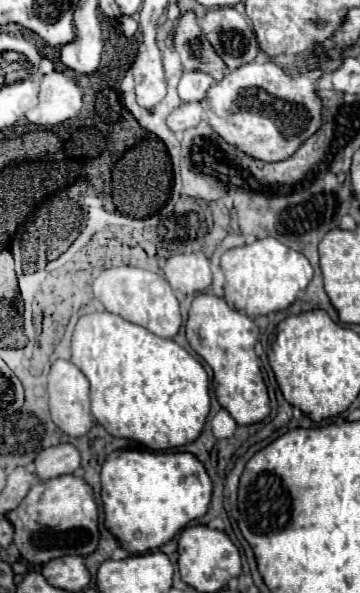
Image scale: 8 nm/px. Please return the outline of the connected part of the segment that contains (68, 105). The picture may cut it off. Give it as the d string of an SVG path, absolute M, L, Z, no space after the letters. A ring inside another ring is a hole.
M49 73L43 77L43 87L47 87L47 95L43 95L43 109L31 109L27 119L35 125L59 125L67 119L73 119L83 105L81 87L63 73Z

